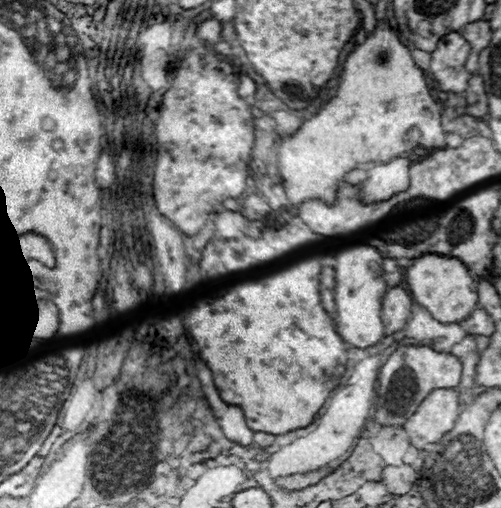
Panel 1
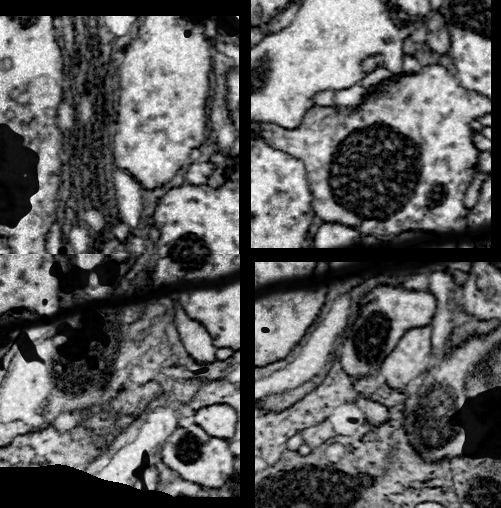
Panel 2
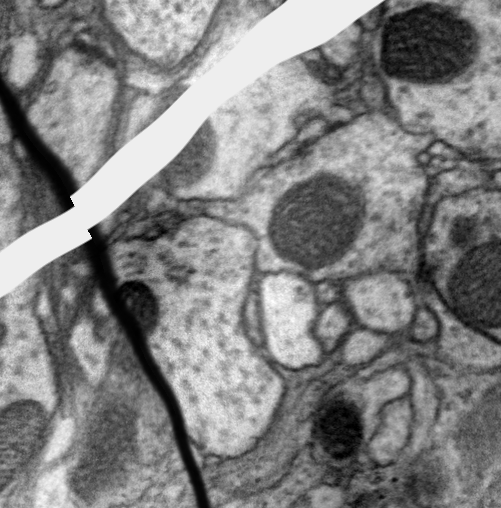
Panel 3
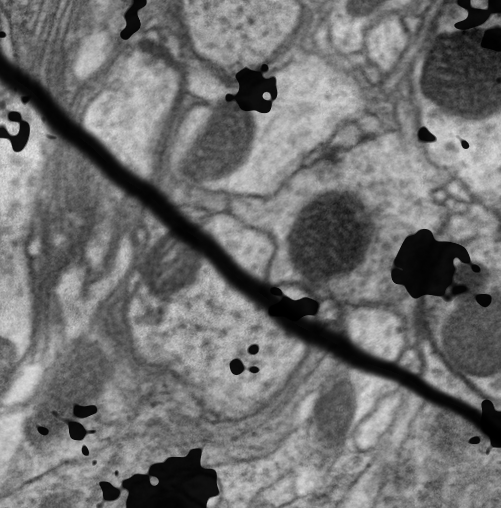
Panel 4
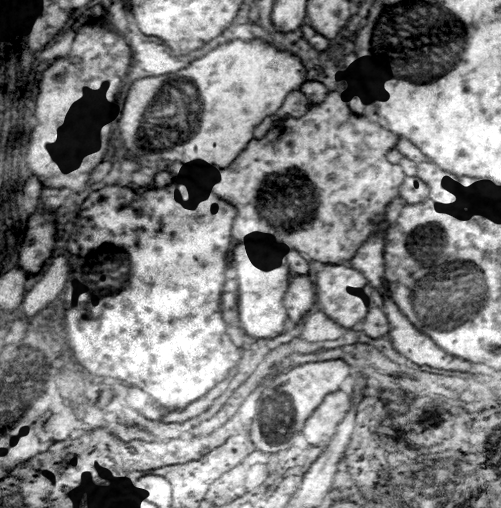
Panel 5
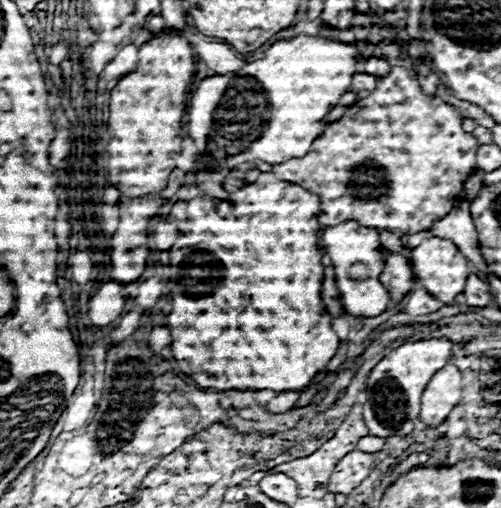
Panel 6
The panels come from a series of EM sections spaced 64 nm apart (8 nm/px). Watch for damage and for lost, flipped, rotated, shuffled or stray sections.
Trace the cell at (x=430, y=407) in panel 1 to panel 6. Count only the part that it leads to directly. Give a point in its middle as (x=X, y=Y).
(x=444, y=393)

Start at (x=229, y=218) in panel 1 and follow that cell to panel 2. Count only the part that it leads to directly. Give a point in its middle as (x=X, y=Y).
(x=198, y=174)

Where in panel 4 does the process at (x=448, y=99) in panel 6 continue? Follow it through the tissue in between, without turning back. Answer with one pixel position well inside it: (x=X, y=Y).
(x=455, y=188)

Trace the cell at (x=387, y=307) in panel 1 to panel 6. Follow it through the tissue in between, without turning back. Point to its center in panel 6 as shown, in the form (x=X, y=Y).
(x=398, y=278)

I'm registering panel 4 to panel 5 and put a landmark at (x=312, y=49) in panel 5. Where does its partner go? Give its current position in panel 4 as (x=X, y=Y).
(x=367, y=79)

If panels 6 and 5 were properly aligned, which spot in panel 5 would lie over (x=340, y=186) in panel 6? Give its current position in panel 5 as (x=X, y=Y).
(x=256, y=202)

